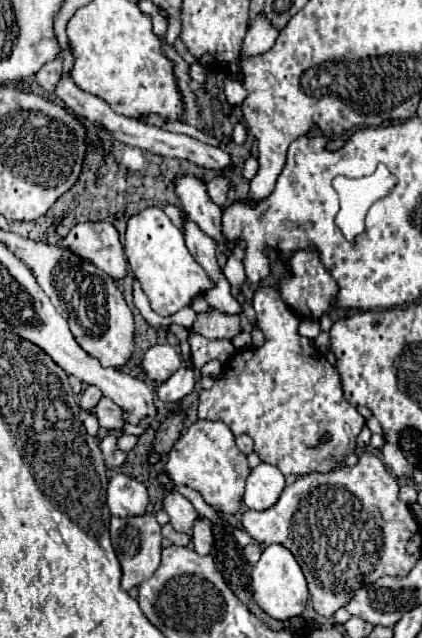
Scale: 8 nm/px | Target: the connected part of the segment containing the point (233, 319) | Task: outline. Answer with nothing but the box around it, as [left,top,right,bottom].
[192,310,240,338]

